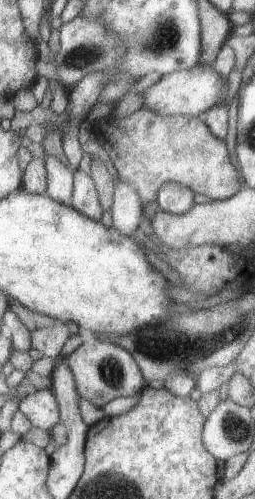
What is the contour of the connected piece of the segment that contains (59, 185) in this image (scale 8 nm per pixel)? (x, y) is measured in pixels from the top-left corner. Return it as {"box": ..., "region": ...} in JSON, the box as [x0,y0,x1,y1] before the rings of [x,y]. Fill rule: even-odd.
{"box":[45,156,74,203],"region":[[[45,156],[45,166],[47,171],[47,190],[49,198],[58,203],[65,203],[73,198],[74,172],[55,157]]]}

